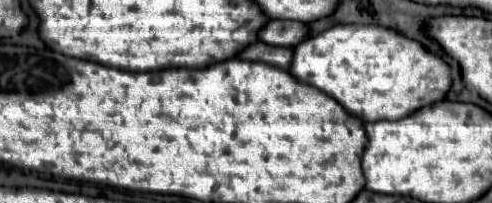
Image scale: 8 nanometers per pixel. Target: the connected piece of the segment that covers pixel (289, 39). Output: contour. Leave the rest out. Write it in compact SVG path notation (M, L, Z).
M269 20L257 34L257 38L271 46L297 46L305 40L307 26L291 20Z

